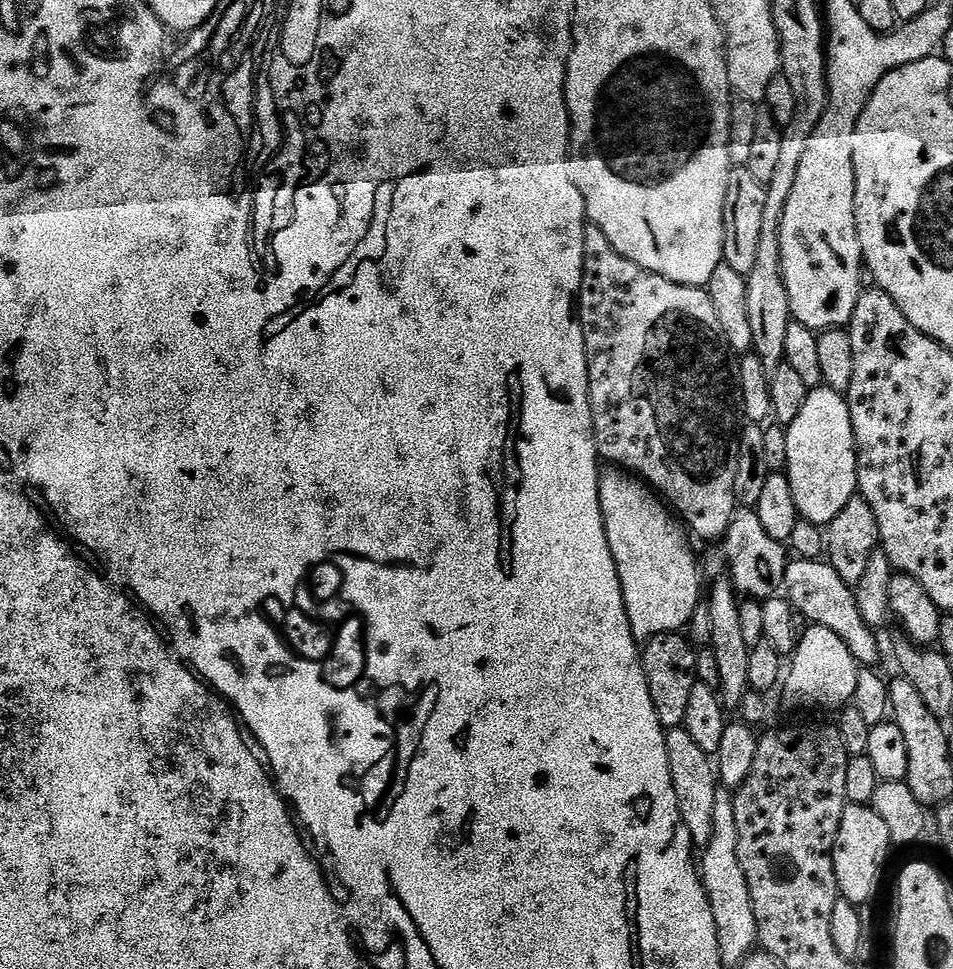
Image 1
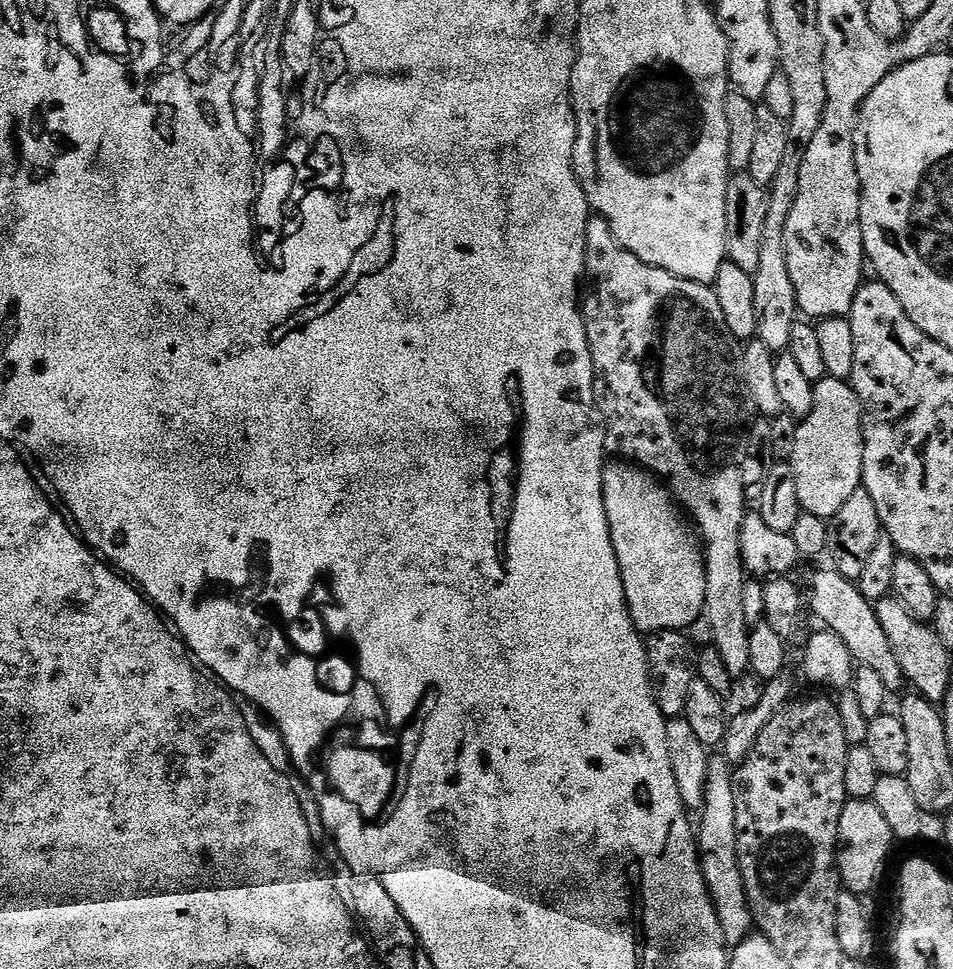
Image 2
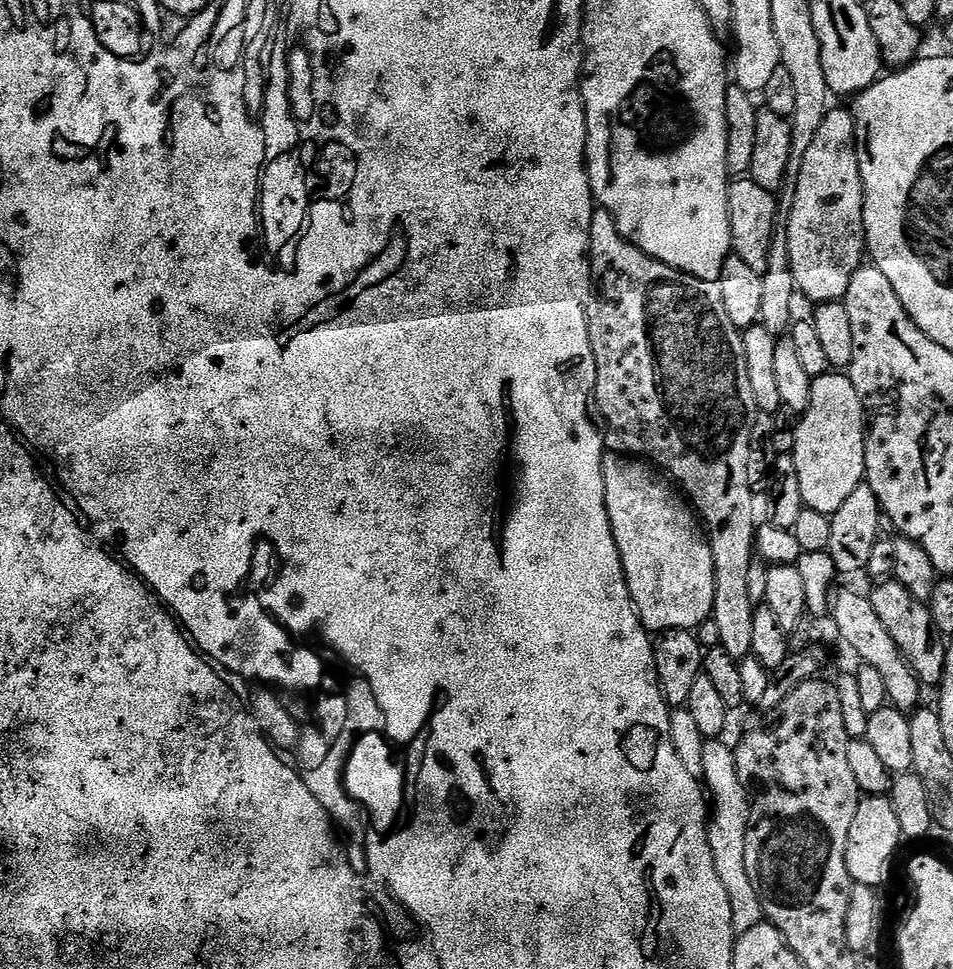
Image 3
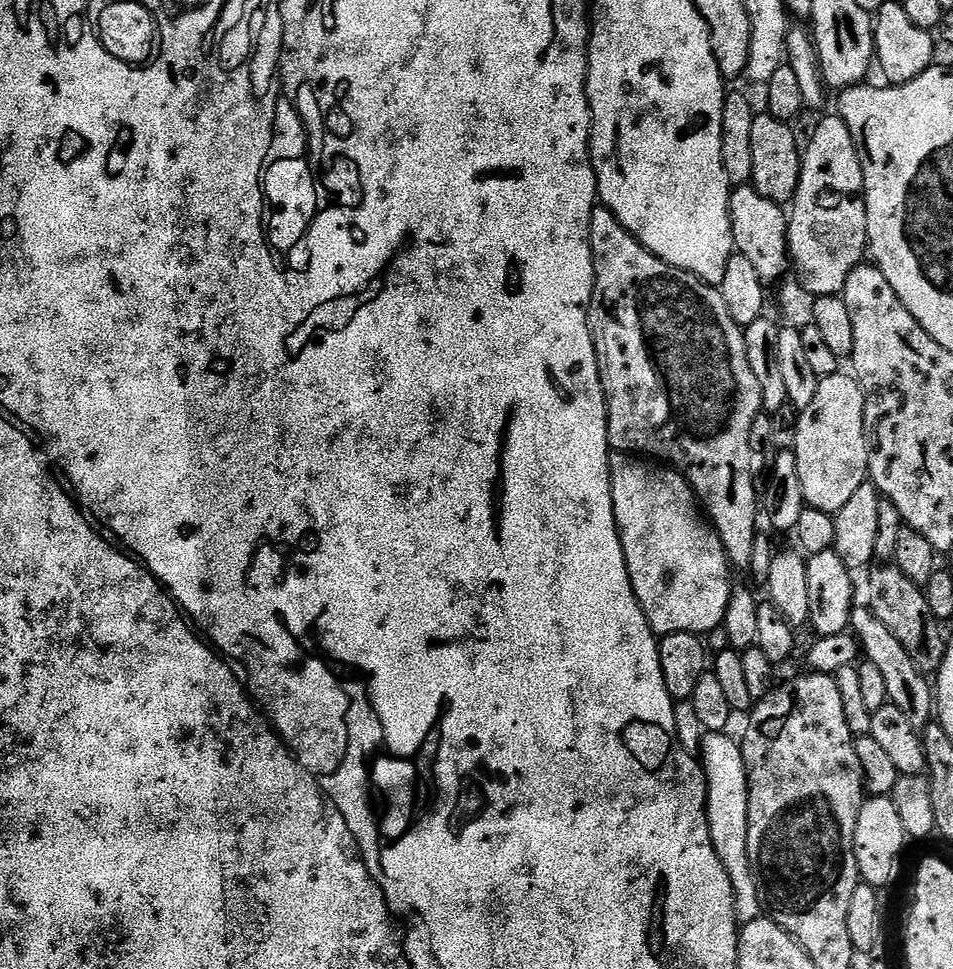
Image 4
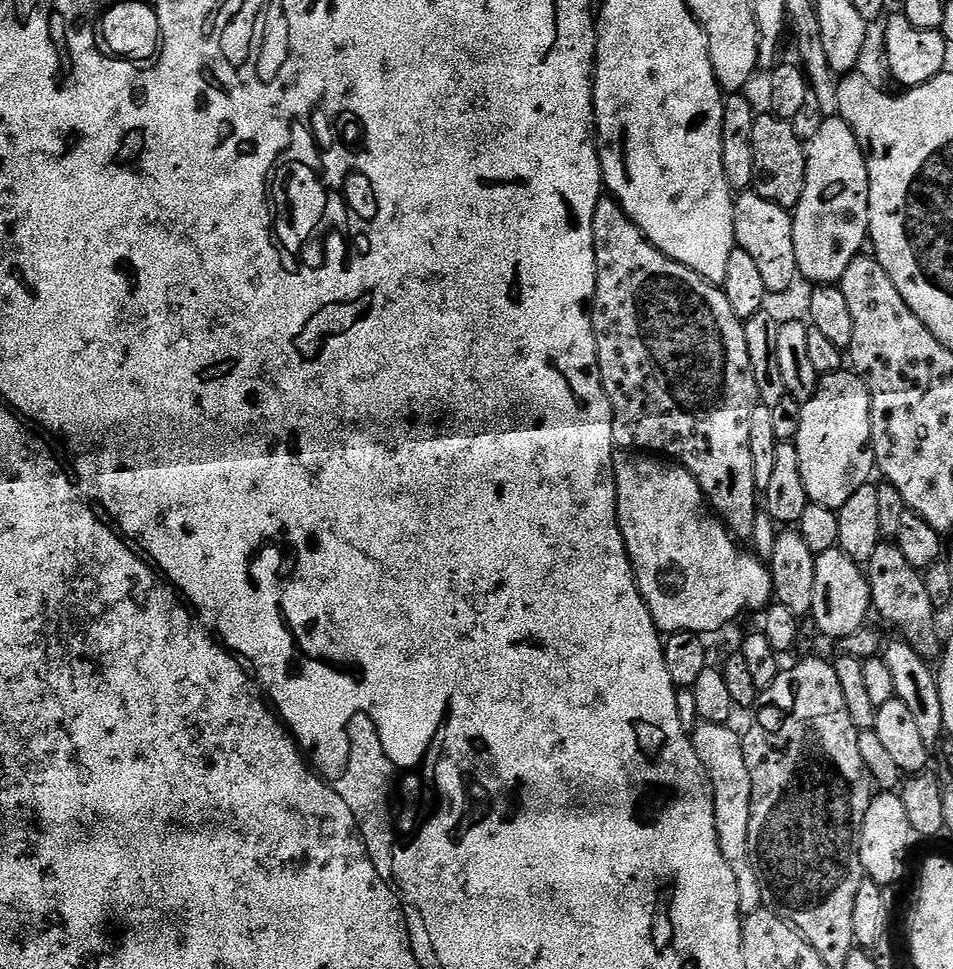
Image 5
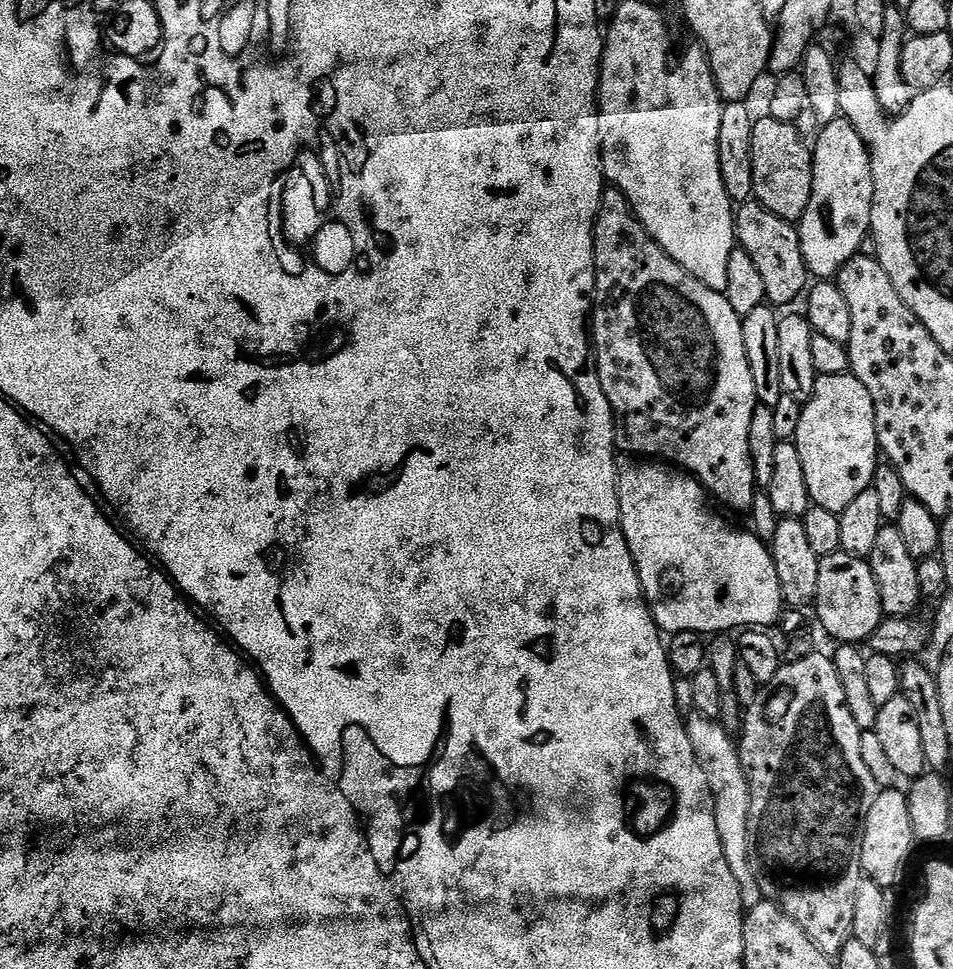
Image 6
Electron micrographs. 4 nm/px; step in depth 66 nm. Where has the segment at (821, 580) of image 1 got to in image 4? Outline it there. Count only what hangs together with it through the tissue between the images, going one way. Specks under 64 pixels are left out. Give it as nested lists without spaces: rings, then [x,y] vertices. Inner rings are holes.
[[[867,606],[853,607],[850,632],[860,642],[863,659],[878,666],[878,670],[882,670],[882,678],[886,678],[888,695],[902,710],[902,714],[912,717],[913,724],[917,726],[927,725],[934,716],[934,688],[929,677],[920,672],[918,666],[914,666],[914,658],[906,654],[902,642],[898,642],[898,638],[894,638],[894,634],[886,630],[883,622],[878,622],[878,618]]]

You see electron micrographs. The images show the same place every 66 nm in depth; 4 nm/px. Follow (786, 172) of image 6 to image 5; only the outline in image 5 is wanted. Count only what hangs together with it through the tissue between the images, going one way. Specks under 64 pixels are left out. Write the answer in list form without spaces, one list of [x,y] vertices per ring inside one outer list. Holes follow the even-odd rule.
[[[757,115],[754,122],[754,178],[751,187],[751,191],[766,198],[766,202],[774,202],[789,210],[794,210],[802,198],[802,190],[806,186],[806,166],[808,165],[805,141],[800,141],[799,134],[792,127],[793,125],[789,121],[779,120],[777,116]]]

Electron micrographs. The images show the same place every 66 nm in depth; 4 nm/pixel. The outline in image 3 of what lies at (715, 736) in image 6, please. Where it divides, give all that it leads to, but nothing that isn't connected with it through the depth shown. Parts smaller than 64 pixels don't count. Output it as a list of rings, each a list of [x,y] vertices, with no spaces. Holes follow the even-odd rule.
[[[712,738],[704,745],[702,754],[703,787],[710,797],[710,819],[708,822],[708,841],[710,854],[714,854],[714,870],[718,870],[718,878],[722,878],[722,886],[726,886],[726,894],[730,894],[730,910],[732,911],[732,929],[737,934],[746,930],[754,930],[765,919],[764,907],[750,882],[750,874],[746,874],[746,830],[750,797],[738,778],[736,753],[731,747],[724,745],[720,738]]]

